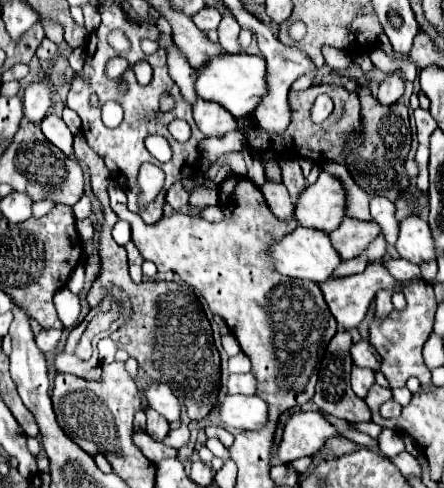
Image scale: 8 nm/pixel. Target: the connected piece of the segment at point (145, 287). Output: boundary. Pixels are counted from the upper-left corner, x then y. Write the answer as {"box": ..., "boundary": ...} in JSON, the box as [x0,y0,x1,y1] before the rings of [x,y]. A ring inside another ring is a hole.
{"box":[75,135,221,421],"boundary":[[[75,135],[75,159],[87,167],[89,171],[89,183],[95,193],[95,197],[103,205],[103,225],[99,231],[99,259],[101,259],[101,269],[97,279],[93,281],[87,301],[91,307],[97,307],[103,299],[103,295],[113,295],[117,289],[129,295],[133,303],[133,315],[129,321],[125,321],[113,335],[111,339],[117,341],[119,349],[125,349],[129,357],[135,357],[139,367],[159,383],[171,385],[175,395],[181,399],[181,403],[187,409],[189,419],[201,421],[205,419],[211,409],[217,403],[219,395],[219,381],[221,381],[221,359],[219,351],[213,341],[213,331],[211,325],[205,317],[205,311],[197,299],[197,295],[171,281],[145,281],[145,283],[133,283],[129,277],[127,269],[127,253],[125,247],[117,245],[111,237],[111,229],[117,223],[117,215],[109,207],[109,197],[107,197],[107,185],[111,179],[109,169],[105,167],[103,159],[87,145],[83,135]],[[113,285],[113,289],[109,289]],[[121,337],[129,337],[127,345],[121,345]]]}

